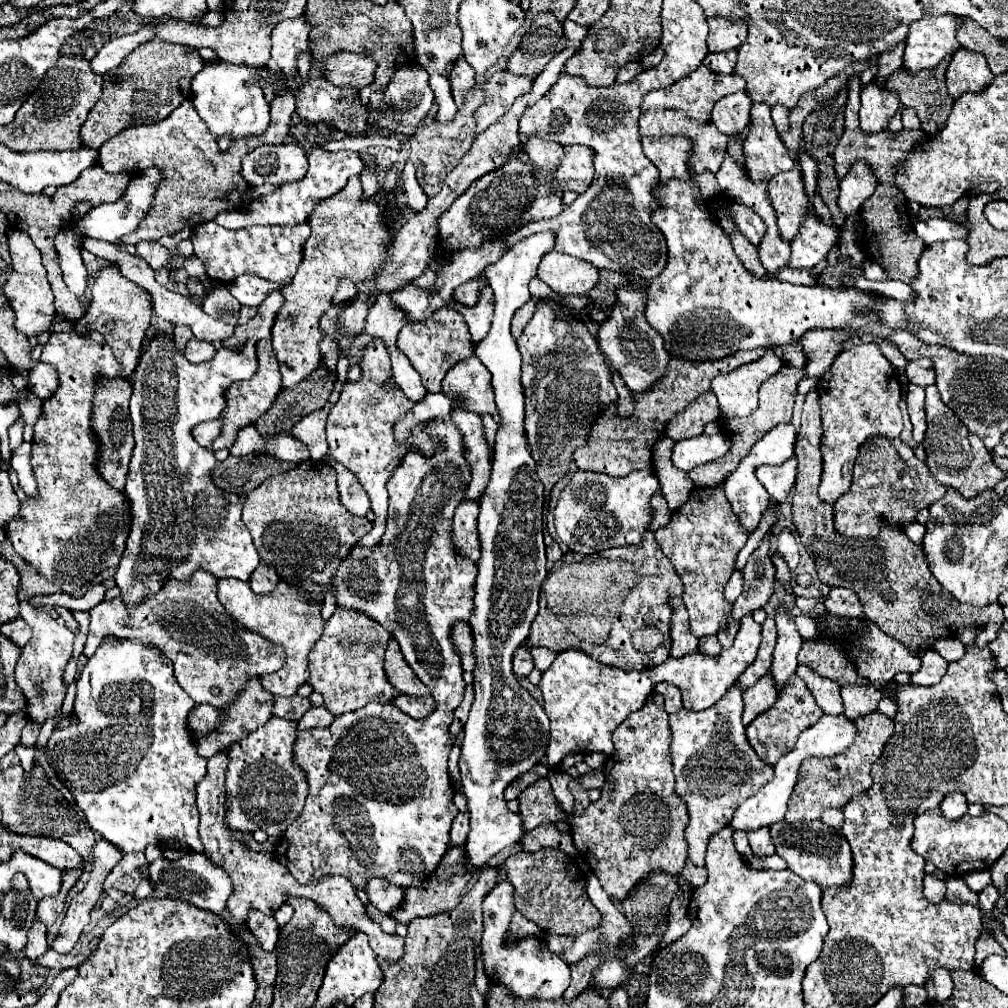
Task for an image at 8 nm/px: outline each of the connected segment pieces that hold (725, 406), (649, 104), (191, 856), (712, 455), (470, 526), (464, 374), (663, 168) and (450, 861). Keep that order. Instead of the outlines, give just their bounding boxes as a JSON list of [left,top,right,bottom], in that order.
[[711,350,783,416],[641,64,745,124],[147,852,233,914],[672,433,731,473],[453,500,481,562],[443,356,497,414],[641,136,693,182],[391,846,473,924]]

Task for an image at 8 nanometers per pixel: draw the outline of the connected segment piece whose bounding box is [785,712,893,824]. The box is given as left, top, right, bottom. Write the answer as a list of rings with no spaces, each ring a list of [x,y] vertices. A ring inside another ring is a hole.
[[[871,712],[863,718],[857,718],[855,724],[859,726],[859,736],[855,738],[849,750],[835,758],[809,758],[803,762],[799,770],[799,780],[789,800],[789,810],[785,814],[785,820],[789,824],[797,820],[799,822],[821,820],[823,810],[843,808],[849,800],[853,800],[853,796],[859,796],[861,792],[867,792],[871,788],[873,780],[869,776],[869,770],[877,756],[881,756],[889,738],[893,736],[893,722],[881,712]]]

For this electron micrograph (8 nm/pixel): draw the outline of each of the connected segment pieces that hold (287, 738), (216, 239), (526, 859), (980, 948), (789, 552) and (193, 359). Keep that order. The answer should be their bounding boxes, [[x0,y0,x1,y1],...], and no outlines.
[[227,716,307,838],[190,221,309,284],[505,848,601,936],[975,932,1005,964],[777,528,799,570],[185,338,215,364]]

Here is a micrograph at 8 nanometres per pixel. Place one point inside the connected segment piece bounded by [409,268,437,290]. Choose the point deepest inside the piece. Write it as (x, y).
(427, 279)

